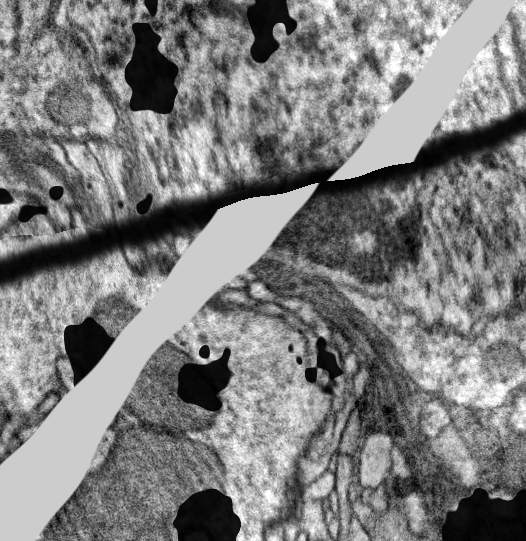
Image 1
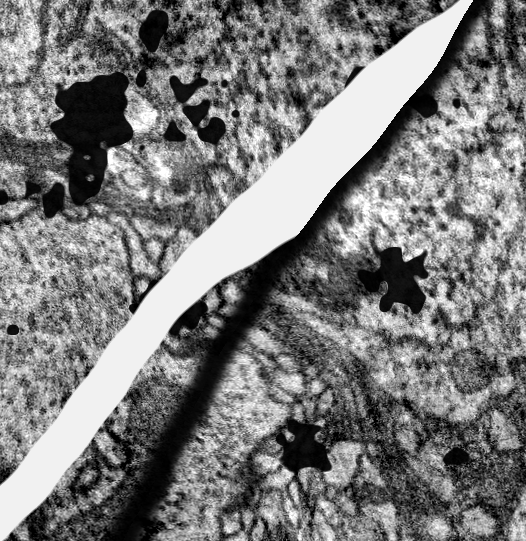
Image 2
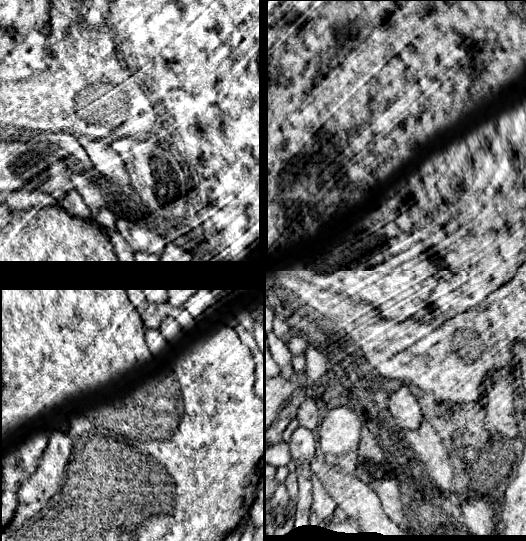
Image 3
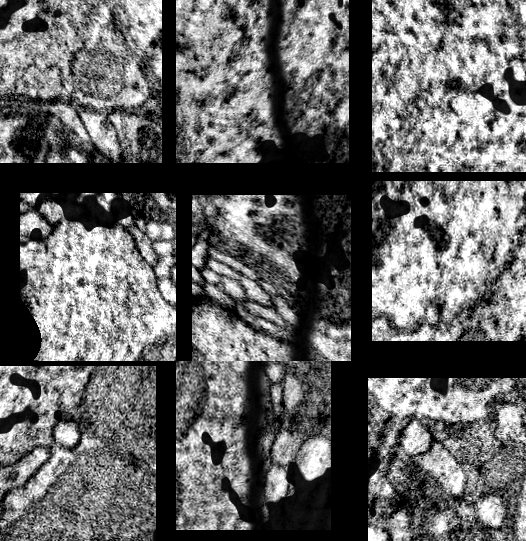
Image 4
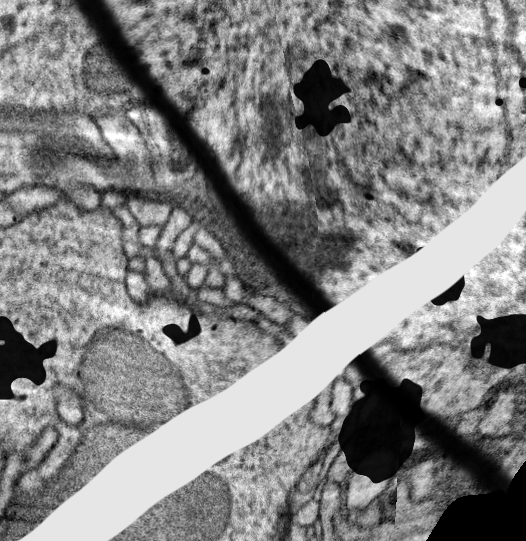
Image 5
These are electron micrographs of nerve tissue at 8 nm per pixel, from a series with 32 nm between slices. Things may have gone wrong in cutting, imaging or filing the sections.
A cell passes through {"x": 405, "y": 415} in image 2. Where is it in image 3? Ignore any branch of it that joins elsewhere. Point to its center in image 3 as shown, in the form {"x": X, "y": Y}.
{"x": 406, "y": 410}

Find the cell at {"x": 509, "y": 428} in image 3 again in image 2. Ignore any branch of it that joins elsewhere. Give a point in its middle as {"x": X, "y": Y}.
{"x": 503, "y": 437}

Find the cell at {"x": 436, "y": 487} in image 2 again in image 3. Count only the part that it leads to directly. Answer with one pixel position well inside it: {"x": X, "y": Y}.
{"x": 431, "y": 450}

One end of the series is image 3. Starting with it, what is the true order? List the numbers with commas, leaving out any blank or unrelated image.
3, 4, 5, 1, 2

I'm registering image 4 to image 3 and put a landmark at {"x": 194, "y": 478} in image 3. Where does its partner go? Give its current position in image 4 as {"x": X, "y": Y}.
{"x": 202, "y": 484}

